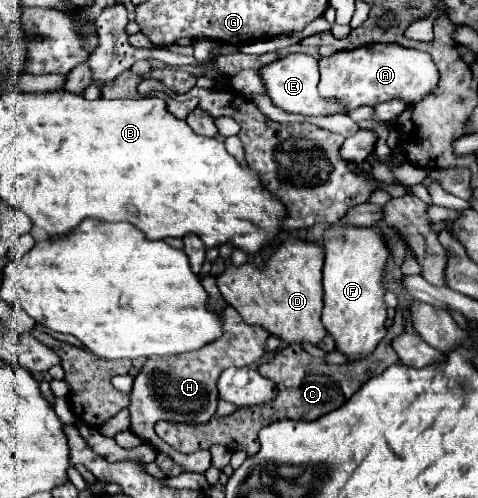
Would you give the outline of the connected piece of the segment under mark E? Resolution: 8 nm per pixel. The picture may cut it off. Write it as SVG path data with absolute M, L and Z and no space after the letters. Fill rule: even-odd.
M290 54L282 60L272 62L270 66L258 70L260 76L264 78L266 90L270 100L274 102L274 106L286 110L286 112L294 112L294 114L304 114L304 116L332 116L332 114L346 114L350 116L354 122L362 122L362 120L372 120L374 110L370 106L364 108L356 108L356 110L344 110L336 100L328 100L322 98L318 94L318 80L320 80L320 72L318 72L318 60L306 54Z

